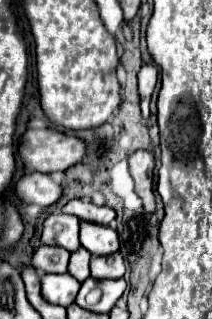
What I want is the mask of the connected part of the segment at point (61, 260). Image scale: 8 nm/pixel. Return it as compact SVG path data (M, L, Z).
M42 244L34 256L32 256L32 266L40 272L54 272L54 274L60 274L60 272L66 272L68 268L68 258L70 258L70 252L66 248L60 248L60 246L46 246Z

